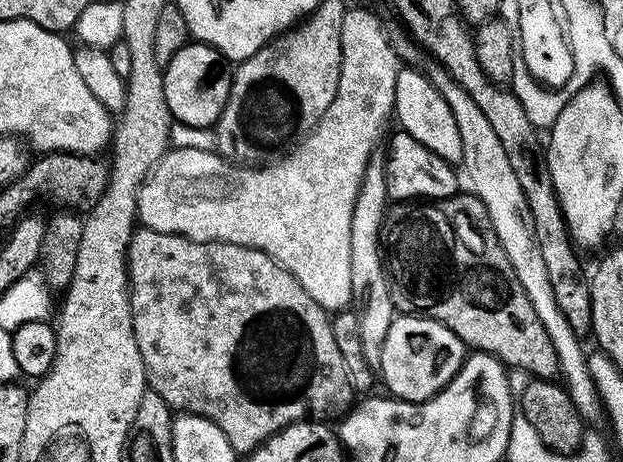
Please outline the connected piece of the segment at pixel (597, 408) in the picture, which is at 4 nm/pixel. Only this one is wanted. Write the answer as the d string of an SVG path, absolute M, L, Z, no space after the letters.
M435 67L435 70L429 73L429 80L445 99L449 111L453 111L453 119L461 135L462 176L466 184L467 181L471 184L471 189L479 196L480 203L487 208L487 217L491 220L492 231L495 232L494 240L499 248L505 251L517 279L521 279L521 287L525 287L525 295L529 295L533 311L537 311L537 317L541 319L553 343L553 351L557 351L561 381L567 394L573 399L573 407L577 407L584 423L599 427L595 425L604 424L605 412L601 395L598 394L593 375L590 373L589 353L587 355L583 350L583 345L579 342L582 341L580 334L575 333L573 327L569 327L569 319L561 315L561 307L557 307L557 299L553 299L553 287L549 273L545 271L545 259L541 259L541 247L535 238L535 224L531 221L529 203L525 203L525 191L521 191L521 183L517 183L517 174L513 172L509 158L501 148L489 119L485 119L481 107L473 103L468 93L442 67Z

